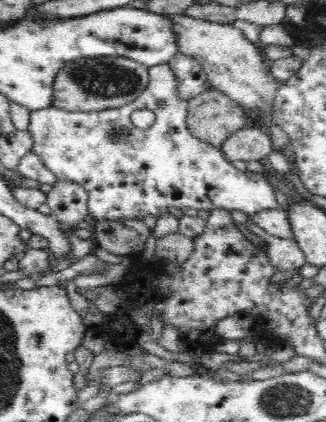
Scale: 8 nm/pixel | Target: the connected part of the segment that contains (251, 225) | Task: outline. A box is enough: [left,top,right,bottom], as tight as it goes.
[245,220,305,277]

